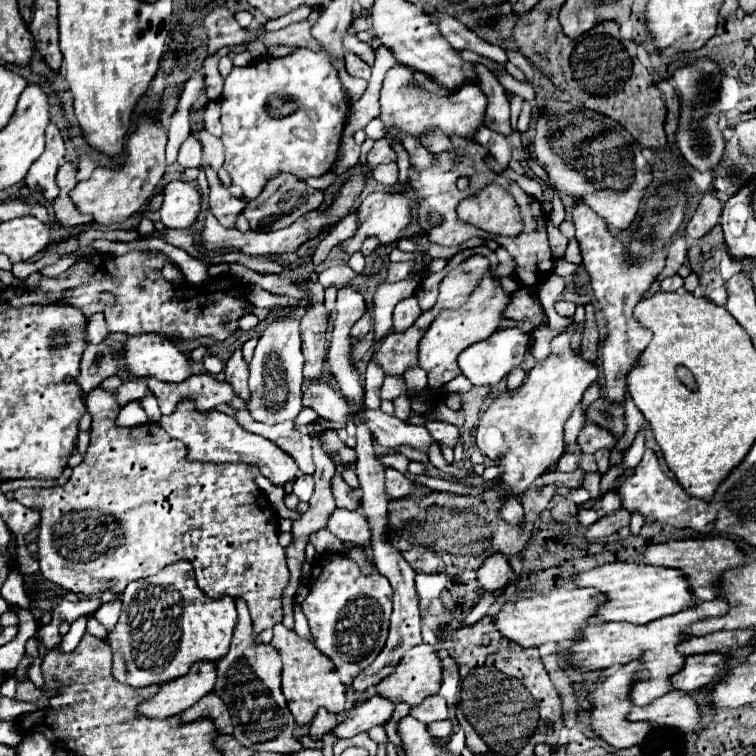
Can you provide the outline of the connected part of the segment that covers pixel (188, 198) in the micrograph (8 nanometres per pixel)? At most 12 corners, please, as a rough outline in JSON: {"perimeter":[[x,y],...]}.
{"perimeter":[[194,184],[164,186],[160,220],[188,228],[200,212]]}

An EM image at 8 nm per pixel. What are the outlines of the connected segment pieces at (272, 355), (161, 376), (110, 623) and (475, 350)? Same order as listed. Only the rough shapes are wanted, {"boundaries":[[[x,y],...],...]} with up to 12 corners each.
{"boundaries":[[[300,316],[266,324],[250,360],[248,412],[264,424],[302,408]],[[164,334],[124,344],[134,376],[182,382],[190,358]],[[120,600],[102,604],[94,618],[112,630],[118,622]],[[494,332],[458,356],[474,386],[494,386],[520,366],[530,334]]]}

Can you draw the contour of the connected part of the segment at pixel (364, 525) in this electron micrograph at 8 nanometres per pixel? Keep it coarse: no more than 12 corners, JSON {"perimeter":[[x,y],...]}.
{"perimeter":[[336,508],[326,526],[370,554],[370,528],[356,510]]}

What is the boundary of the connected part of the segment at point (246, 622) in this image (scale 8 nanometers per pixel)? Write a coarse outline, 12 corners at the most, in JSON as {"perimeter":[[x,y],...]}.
{"perimeter":[[244,598],[214,692],[240,744],[300,752],[280,652],[256,640]]}

